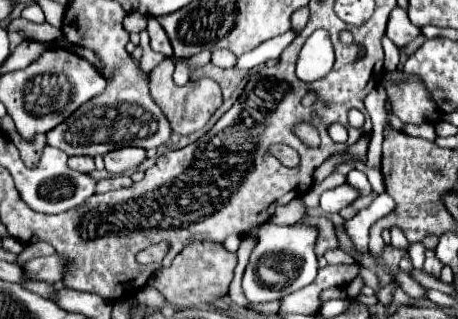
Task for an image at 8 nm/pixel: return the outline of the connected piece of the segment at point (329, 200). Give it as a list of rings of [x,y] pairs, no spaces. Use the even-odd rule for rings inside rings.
[[[339,185],[331,191],[325,191],[321,195],[321,209],[329,215],[329,213],[339,213],[345,205],[353,203],[357,199],[357,191],[353,187],[347,185]]]

